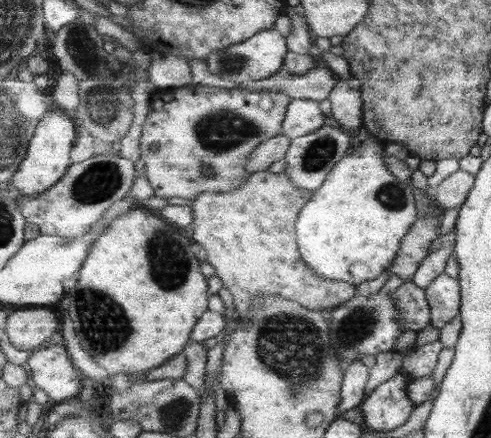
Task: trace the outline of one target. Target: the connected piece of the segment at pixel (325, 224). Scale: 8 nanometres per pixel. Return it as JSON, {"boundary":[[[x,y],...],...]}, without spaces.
{"boundary":[[[375,138],[356,143],[350,155],[336,164],[315,198],[302,209],[299,218],[299,246],[304,260],[316,274],[328,280],[344,280],[360,286],[380,278],[399,257],[404,239],[421,216],[419,200],[413,187],[402,182],[384,159],[385,144]]]}

